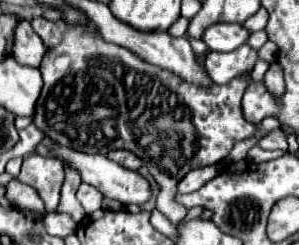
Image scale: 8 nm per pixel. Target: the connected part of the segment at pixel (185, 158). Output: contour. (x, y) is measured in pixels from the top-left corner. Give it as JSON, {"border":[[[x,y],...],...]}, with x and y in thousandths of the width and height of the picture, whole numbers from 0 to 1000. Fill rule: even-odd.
{"border":[[[110,73],[104,106],[117,139],[151,171],[164,204],[164,245],[177,253],[197,229],[231,237],[224,278],[184,278],[184,269],[130,269],[144,302],[144,367],[117,433],[110,506],[177,580],[197,596],[244,604],[278,629],[365,629],[371,612],[431,612],[458,645],[478,653],[505,718],[538,759],[538,784],[525,800],[525,857],[565,890],[572,914],[599,914],[625,857],[585,849],[579,792],[592,784],[592,743],[645,686],[726,669],[753,653],[786,596],[786,580],[819,571],[853,547],[853,514],[833,506],[813,482],[806,457],[806,400],[826,351],[819,318],[793,318],[753,351],[699,351],[672,367],[666,351],[632,351],[605,335],[605,318],[579,318],[559,286],[525,286],[525,269],[498,269],[492,253],[472,253],[472,237],[431,220],[431,204],[405,188],[358,180],[324,131],[318,106],[298,98],[291,114],[271,106],[231,106],[217,90],[164,90],[144,73]]]}

